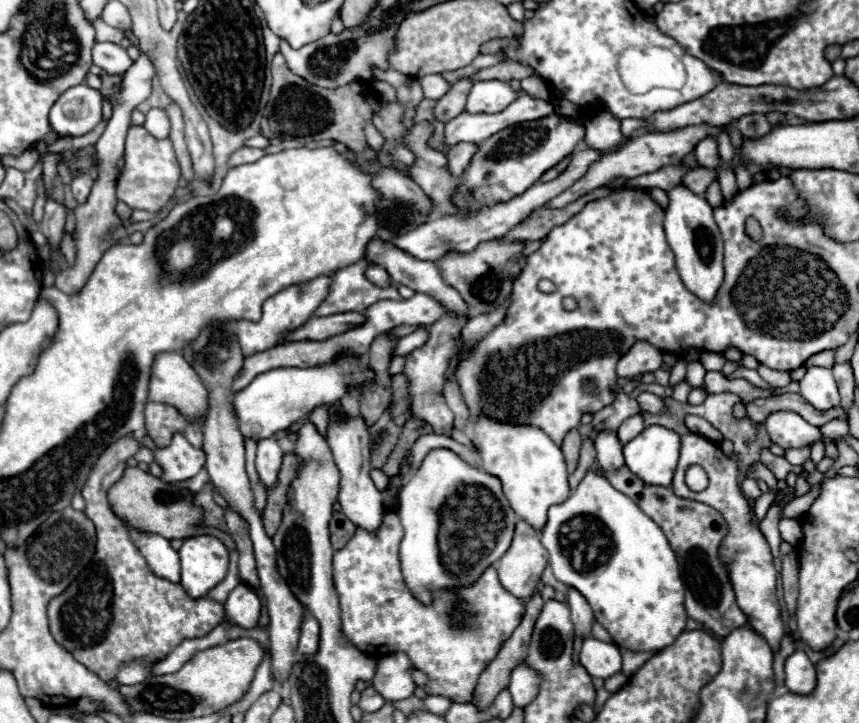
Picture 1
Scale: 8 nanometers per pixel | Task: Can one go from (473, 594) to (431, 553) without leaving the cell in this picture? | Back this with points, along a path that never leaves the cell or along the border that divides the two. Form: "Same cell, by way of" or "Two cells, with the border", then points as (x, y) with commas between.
Two cells, with the border (403, 574), (410, 591), (421, 602), (429, 605), (432, 602), (432, 593), (440, 589), (473, 584), (483, 574), (484, 569), (495, 565)

